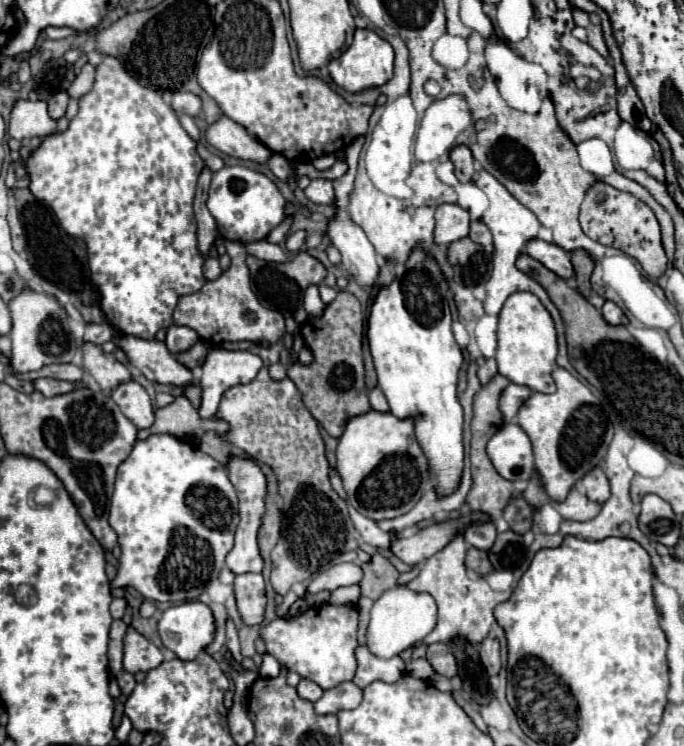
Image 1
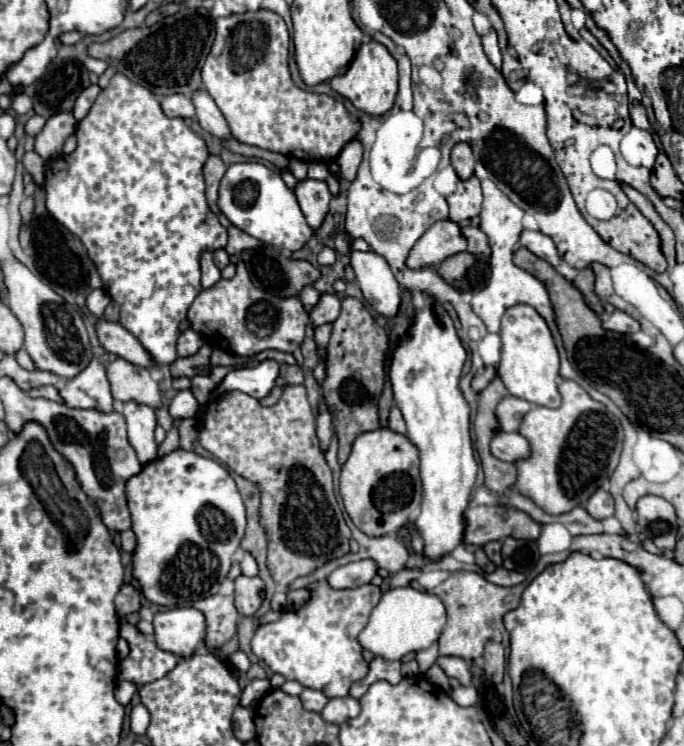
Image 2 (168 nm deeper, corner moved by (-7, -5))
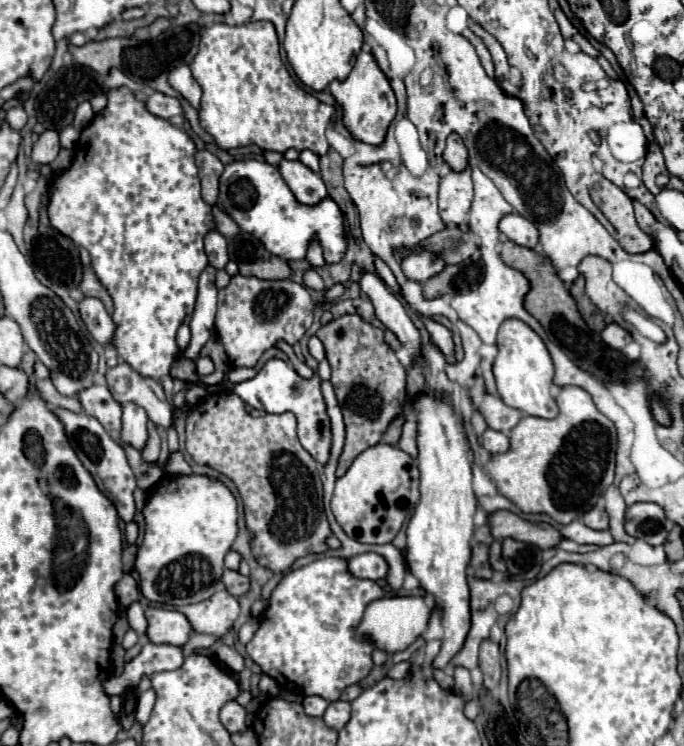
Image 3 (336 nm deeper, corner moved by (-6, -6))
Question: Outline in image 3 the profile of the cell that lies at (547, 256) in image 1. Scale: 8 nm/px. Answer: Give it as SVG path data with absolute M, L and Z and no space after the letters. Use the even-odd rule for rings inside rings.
M518 214L504 216L502 222L500 222L500 232L506 234L506 238L510 238L512 242L516 242L520 246L526 246L526 248L532 248L532 250L540 242L538 228L530 220L526 220Z

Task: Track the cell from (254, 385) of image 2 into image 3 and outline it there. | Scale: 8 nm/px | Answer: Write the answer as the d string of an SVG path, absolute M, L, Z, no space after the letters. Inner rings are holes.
M268 360L260 372L250 378L244 380L240 384L234 384L232 388L248 406L256 408L256 410L264 410L264 412L294 412L296 420L298 420L298 438L302 442L302 446L322 464L328 462L328 454L330 454L330 418L326 416L326 404L320 392L320 376L314 374L314 378L304 380L300 378L294 368L290 364L286 364L284 360Z

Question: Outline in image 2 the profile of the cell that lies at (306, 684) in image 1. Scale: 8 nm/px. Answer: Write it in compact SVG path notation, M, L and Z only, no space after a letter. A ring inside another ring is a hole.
M303 689L303 693L299 695L301 701L303 701L303 707L307 711L321 711L325 705L327 705L327 697L321 693L321 691L315 691L315 689Z

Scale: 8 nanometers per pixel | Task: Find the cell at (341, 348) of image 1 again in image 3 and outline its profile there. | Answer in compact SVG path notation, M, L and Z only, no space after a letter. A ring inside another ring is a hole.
M344 314L332 320L316 336L326 348L326 360L332 368L330 382L346 424L346 442L336 470L336 476L344 476L352 460L368 446L378 444L390 420L400 414L406 400L406 370L394 350L384 342L384 330L372 326L358 314Z

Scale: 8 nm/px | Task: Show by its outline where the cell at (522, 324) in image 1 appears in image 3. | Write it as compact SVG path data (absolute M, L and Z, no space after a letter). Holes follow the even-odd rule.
M508 318L502 322L498 330L498 356L494 360L494 376L500 398L530 416L540 418L554 418L558 416L556 400L550 394L552 378L554 378L554 364L546 350L542 338L522 320Z

